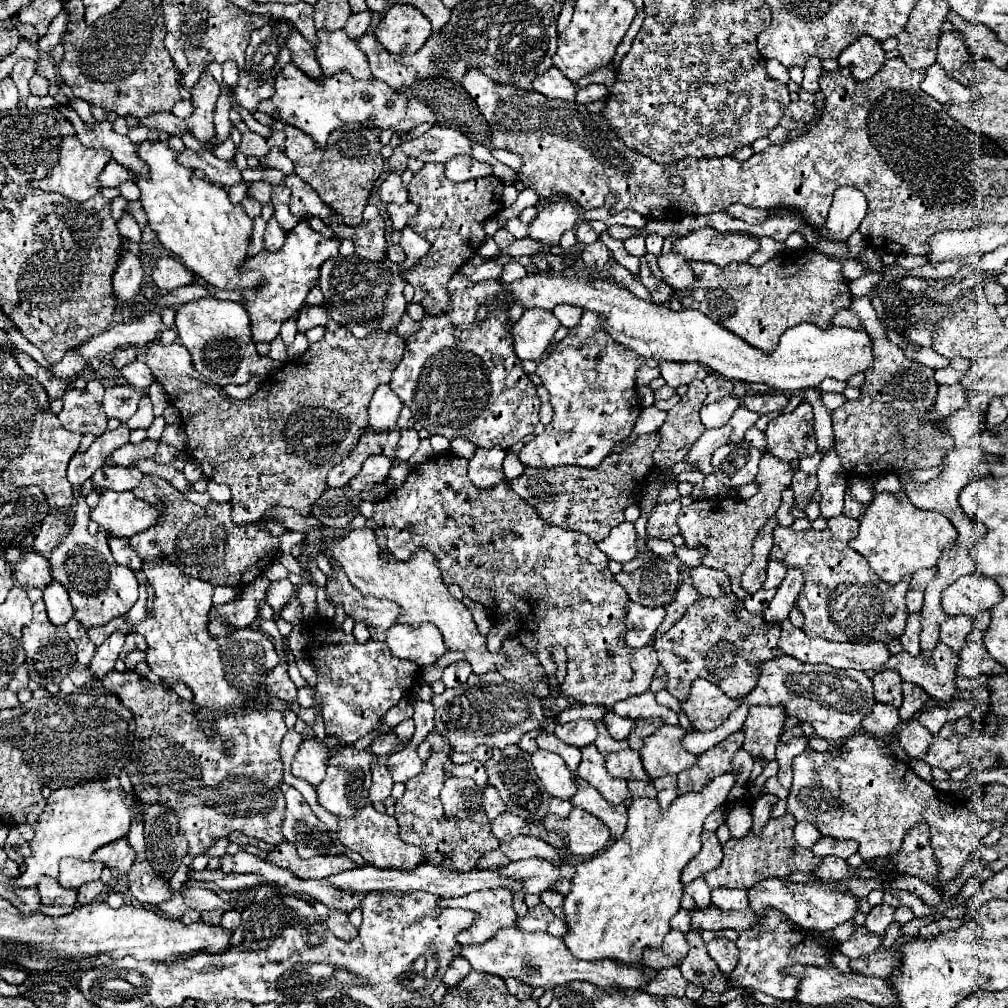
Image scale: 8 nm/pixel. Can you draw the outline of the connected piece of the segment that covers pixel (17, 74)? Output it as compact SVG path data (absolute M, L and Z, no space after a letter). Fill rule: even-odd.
M23 59L19 63L15 63L13 71L11 71L11 79L15 81L17 89L21 89L21 103L29 97L29 79L33 77L35 73L35 63L29 61L29 59Z

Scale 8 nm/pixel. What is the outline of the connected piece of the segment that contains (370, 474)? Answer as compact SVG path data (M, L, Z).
M371 455L365 463L363 469L359 471L357 477L351 479L351 489L361 493L365 491L369 485L373 483L383 483L387 479L391 467L391 459L389 457L381 457L381 455Z

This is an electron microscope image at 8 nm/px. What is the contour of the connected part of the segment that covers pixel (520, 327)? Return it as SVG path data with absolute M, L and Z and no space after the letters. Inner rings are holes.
M527 309L513 325L513 345L517 357L521 361L537 361L559 327L561 323L551 311Z

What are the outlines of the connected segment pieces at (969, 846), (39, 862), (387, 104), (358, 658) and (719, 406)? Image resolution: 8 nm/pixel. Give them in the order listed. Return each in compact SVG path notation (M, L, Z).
M857 733L847 738L839 749L839 755L805 749L801 755L793 759L793 785L787 795L787 813L793 815L795 821L813 823L825 837L857 841L859 855L865 861L873 861L879 857L891 859L901 851L903 839L909 833L909 829L927 823L931 829L933 855L939 865L939 875L931 883L931 887L939 891L947 891L949 885L959 877L963 865L969 863L971 853L979 849L983 845L983 839L989 835L989 831L995 829L995 823L983 821L975 809L969 809L965 801L957 799L955 795L941 793L941 791L937 793L937 789L933 789L927 781L915 775L905 761L889 755L885 749L887 743L883 739L865 733Z
M117 777L105 781L83 783L69 789L57 789L47 799L47 807L33 825L35 837L29 841L31 857L25 859L25 871L13 877L15 887L35 887L43 875L59 875L59 861L65 857L75 857L89 861L93 851L121 839L129 833L131 819L143 811L133 809L133 801L125 795Z
M289 63L281 69L275 79L275 93L267 101L263 101L257 111L271 115L275 121L289 123L303 133L311 135L319 145L327 143L327 137L333 129L341 127L343 123L363 123L365 127L379 127L379 129L395 129L397 133L409 131L417 127L417 123L431 123L435 125L433 111L421 103L413 95L399 95L393 93L381 81L359 81L353 79L349 73L339 73L333 77L325 77L325 81L313 81L303 71Z
M315 619L311 623L305 623L305 629L309 633L307 653L317 671L317 687L315 689L321 697L321 713L323 713L325 733L329 737L335 737L335 739L351 745L357 739L371 733L387 709L397 705L401 699L415 695L415 691L419 687L417 663L405 661L405 659L393 659L389 653L389 647L385 643L377 643L377 641L359 643L353 635L347 635L341 627L335 627L333 621L327 621L327 619Z
M727 395L715 403L703 405L700 409L700 419L705 427L721 427L731 419L731 415L735 413L737 407L739 407L739 401L731 395Z

